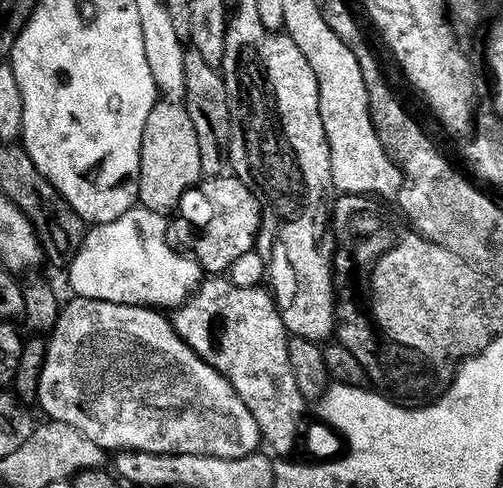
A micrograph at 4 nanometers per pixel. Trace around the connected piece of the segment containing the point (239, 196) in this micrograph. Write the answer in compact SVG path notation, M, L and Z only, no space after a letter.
M232 173L220 175L217 179L207 179L191 187L182 197L178 208L178 216L184 222L180 239L209 276L220 277L228 273L240 257L257 250L260 202L252 190Z

